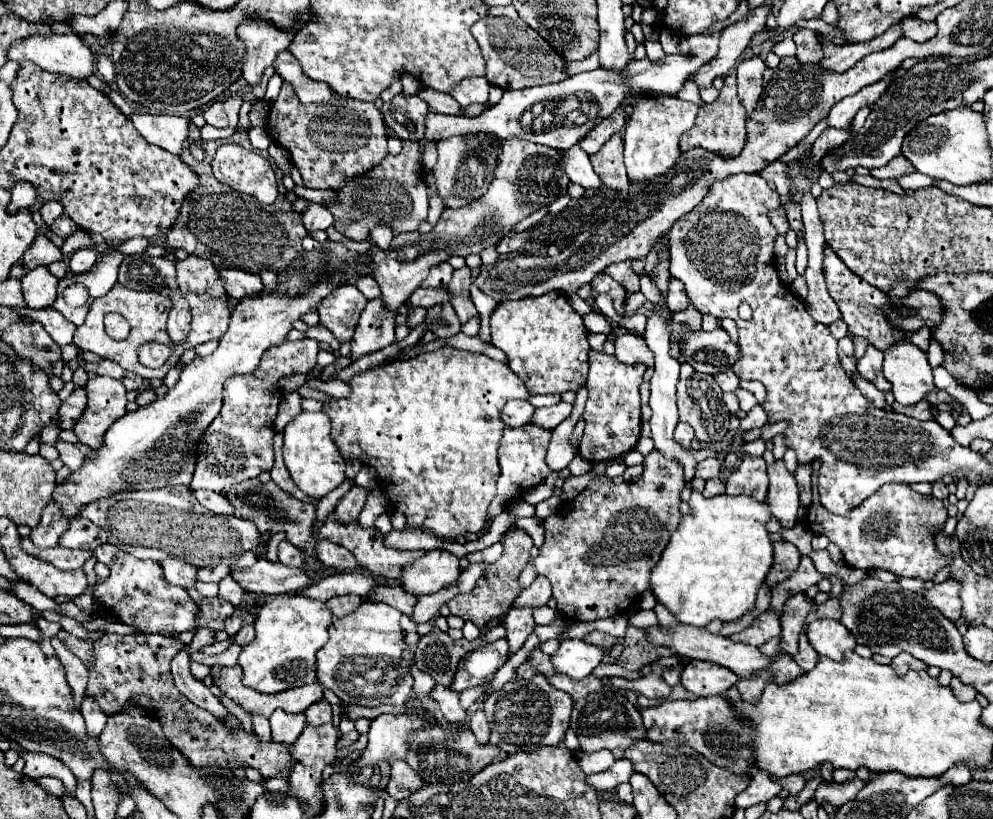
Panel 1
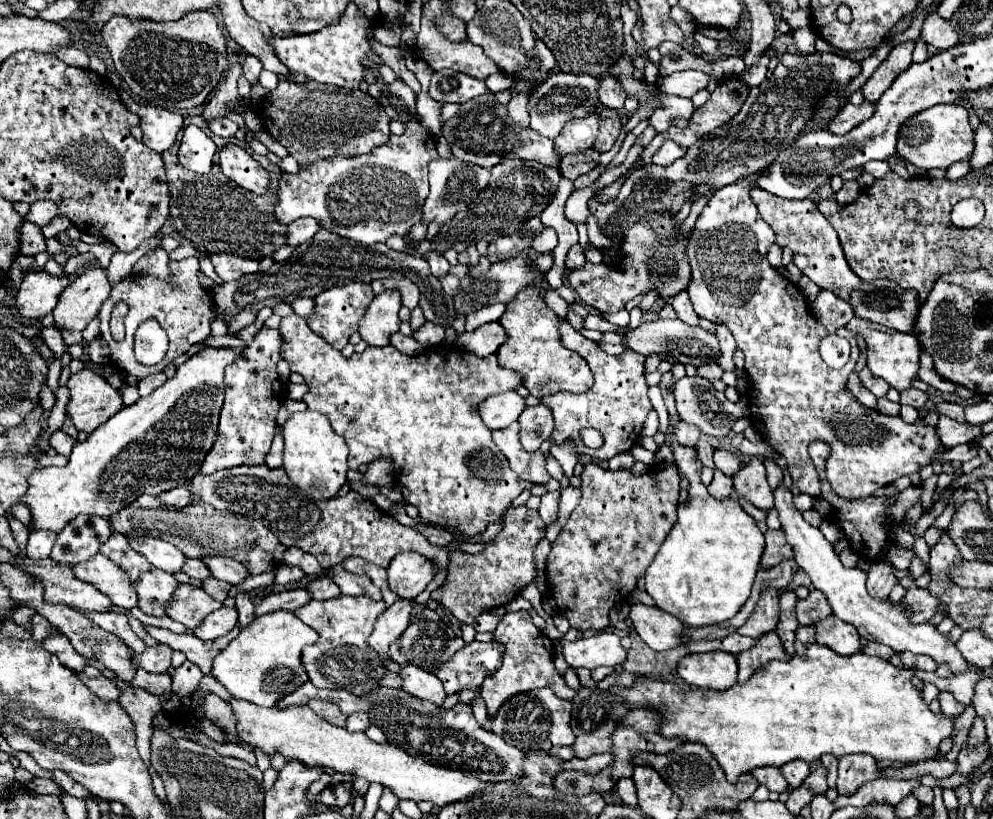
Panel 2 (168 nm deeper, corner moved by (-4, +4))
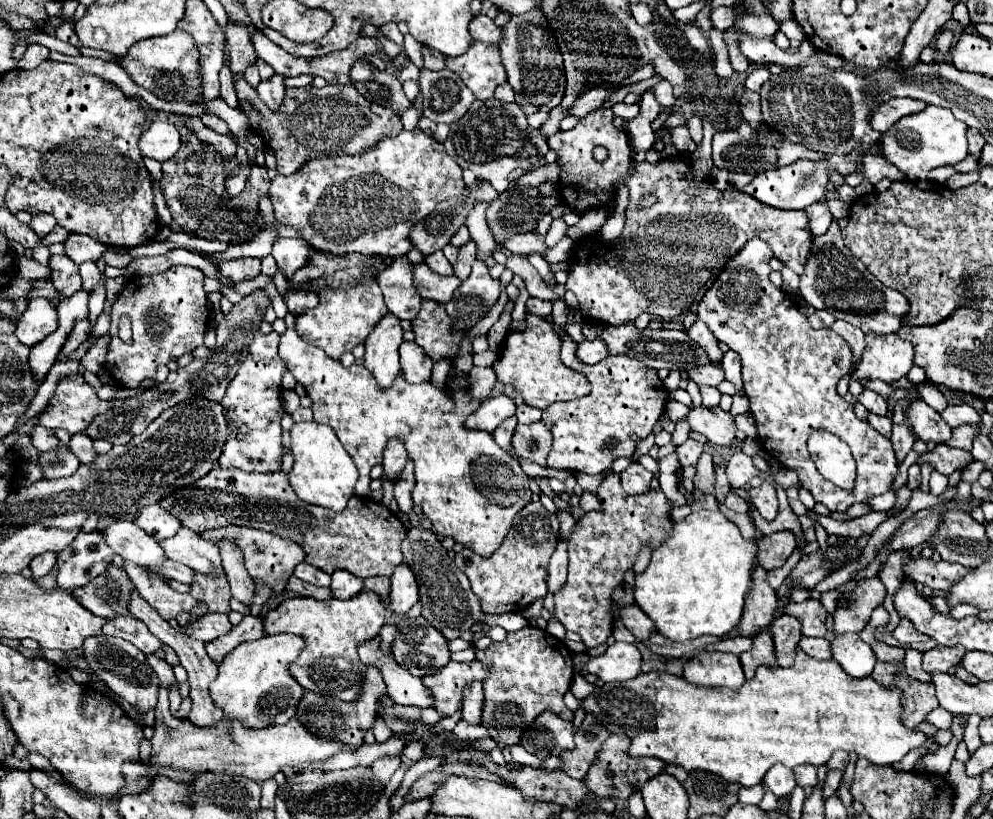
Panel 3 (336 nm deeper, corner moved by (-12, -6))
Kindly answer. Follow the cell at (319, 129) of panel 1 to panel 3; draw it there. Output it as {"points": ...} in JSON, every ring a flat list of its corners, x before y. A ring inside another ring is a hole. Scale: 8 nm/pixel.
{"points":[[233,77,233,87,239,99,239,109,247,115,251,129,263,137,265,145,275,153,277,171,293,175,305,161,315,157,359,155,373,147,383,137,395,137,403,129,401,117,383,105,373,105,361,97,351,85,327,85,317,89,313,85,287,89,279,113,269,111,259,99,257,91,249,87,245,77]]}

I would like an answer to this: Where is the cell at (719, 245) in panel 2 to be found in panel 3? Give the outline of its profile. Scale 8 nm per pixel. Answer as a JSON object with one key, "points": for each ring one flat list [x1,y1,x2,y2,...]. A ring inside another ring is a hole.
{"points":[[751,239,723,269,723,273,717,277,713,287,705,293,705,297,699,303,697,315,699,319,713,331,713,335,727,343,743,363,743,391,749,397,749,411,755,419,759,441,765,451,769,451,783,467,797,471,799,485,809,489,815,497,815,501,823,503,829,511,845,511,853,503,863,503,869,497,881,495,891,489,891,481,897,475,897,461,895,451,891,447,891,441,883,435,879,435,869,423,863,423,855,417,853,407,837,395,837,381,851,373,851,349,845,345,845,339,837,337,831,329,813,329,807,321,807,317,797,309,791,295,781,291,769,281,769,261,773,253,769,245,761,239],[815,429,827,429,829,433,835,433,841,437,849,447,857,461,857,479,853,491,843,491,833,487,833,483,825,481,821,473,815,469,815,463,811,461,807,453,807,439]]}

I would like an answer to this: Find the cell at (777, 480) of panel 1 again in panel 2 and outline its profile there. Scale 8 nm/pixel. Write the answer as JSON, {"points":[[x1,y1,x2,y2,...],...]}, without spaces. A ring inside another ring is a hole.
{"points":[[779,485,773,491,773,495,775,495,775,509,779,513,779,521,783,525,787,543,795,551,797,565,811,577,813,587,825,593,825,597,831,603,833,613,841,621,847,621,847,623,855,625,863,639,889,645,895,653,911,651,915,655,929,655,939,665,949,665,953,675,963,675,973,667,971,663,965,663,965,659,959,655,957,645,951,641,951,637,939,633,935,625,931,625,931,623,913,623,911,617,909,617,909,611,905,611,905,607,901,607,899,603,893,605,891,599,881,601,881,599,871,597,867,593,867,571,863,571,859,567,845,569,841,565,839,557,833,551,833,545,823,537,823,533,819,529,811,527,803,519,801,511,797,511,797,507,793,505,793,493,787,487]]}

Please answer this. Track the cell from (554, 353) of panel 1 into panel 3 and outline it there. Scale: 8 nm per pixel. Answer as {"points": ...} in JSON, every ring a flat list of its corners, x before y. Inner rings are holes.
{"points":[[529,313,527,329,509,333,501,357,493,363,497,381,515,387,521,393,525,405,537,407,541,411,555,401,571,401,583,397,585,393,589,393,591,385,581,373,573,373,573,369,567,369,561,363,559,349,561,349,561,341,555,335,551,323,547,323,543,317]]}

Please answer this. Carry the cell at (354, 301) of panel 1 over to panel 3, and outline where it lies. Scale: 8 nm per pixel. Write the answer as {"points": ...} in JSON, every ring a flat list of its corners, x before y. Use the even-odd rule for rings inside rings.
{"points":[[373,277,369,281,361,281,349,289,321,289,319,291,319,305,309,313,295,317,295,329,309,341,323,349,331,359,339,359,343,353,351,351,355,345,363,343,367,335,373,331,373,325,385,317,387,307,381,295,379,285]]}

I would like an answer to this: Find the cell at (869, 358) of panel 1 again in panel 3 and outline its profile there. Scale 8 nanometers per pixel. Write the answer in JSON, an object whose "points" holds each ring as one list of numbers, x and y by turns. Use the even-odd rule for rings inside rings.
{"points":[[865,389,865,391,857,397,857,401,859,401,861,405,865,405,865,409,871,411,871,413,875,413,875,415,885,415,885,413,887,413,887,403,885,403,885,399,883,399,879,393,875,393,875,391]]}

